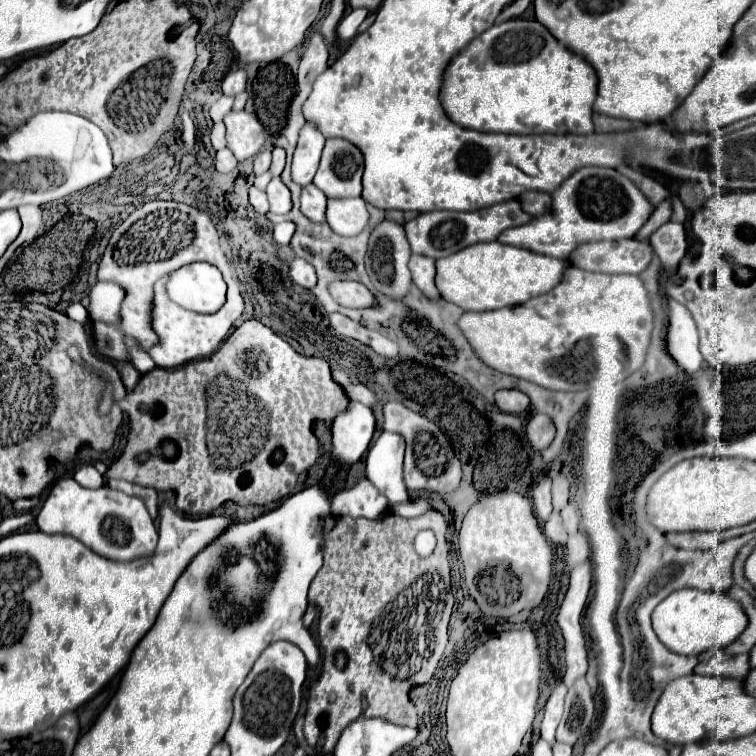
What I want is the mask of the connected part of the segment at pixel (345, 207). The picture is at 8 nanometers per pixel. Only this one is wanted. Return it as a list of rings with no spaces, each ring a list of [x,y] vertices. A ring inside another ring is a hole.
[[[340,198],[328,200],[326,208],[328,226],[340,236],[356,236],[368,222],[366,202],[358,198]]]

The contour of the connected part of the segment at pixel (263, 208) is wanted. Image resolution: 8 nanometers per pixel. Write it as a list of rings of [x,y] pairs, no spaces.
[[[250,188],[250,204],[254,206],[254,210],[258,214],[266,214],[268,212],[268,198],[266,198],[266,192],[258,190],[258,188]]]

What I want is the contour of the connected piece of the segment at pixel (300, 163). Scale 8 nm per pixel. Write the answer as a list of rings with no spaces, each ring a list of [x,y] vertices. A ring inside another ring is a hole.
[[[304,124],[304,128],[300,130],[300,138],[298,138],[298,146],[294,152],[294,160],[292,160],[292,180],[300,186],[306,186],[312,182],[318,162],[320,162],[320,154],[324,148],[324,134],[316,130],[316,124]]]

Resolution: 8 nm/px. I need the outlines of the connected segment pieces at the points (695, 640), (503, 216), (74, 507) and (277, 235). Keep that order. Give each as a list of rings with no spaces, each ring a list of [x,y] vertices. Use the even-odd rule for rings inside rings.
[[[684,588],[672,592],[666,600],[662,600],[654,614],[652,626],[658,634],[660,642],[666,644],[668,650],[676,654],[702,654],[710,648],[726,648],[732,644],[740,632],[748,626],[748,618],[738,600],[732,600],[728,594],[712,592],[712,590],[698,590],[698,588]]]
[[[508,200],[508,202],[500,202],[500,204],[494,204],[490,208],[482,208],[476,212],[448,212],[448,210],[426,212],[426,214],[420,214],[414,220],[406,222],[404,228],[406,228],[408,242],[412,246],[412,254],[420,254],[420,256],[438,260],[438,258],[450,256],[454,252],[460,252],[466,246],[472,246],[478,242],[492,242],[498,238],[498,234],[502,230],[526,224],[530,218],[532,216],[522,212],[518,200]]]
[[[60,478],[54,482],[42,510],[36,516],[36,524],[38,530],[46,534],[70,534],[96,554],[110,560],[134,560],[140,556],[150,556],[158,542],[154,520],[140,498],[112,490],[110,486],[90,490],[80,486],[74,478]]]
[[[284,220],[284,222],[274,226],[274,240],[278,244],[288,244],[292,240],[294,232],[296,232],[296,224],[290,222],[290,220]]]

